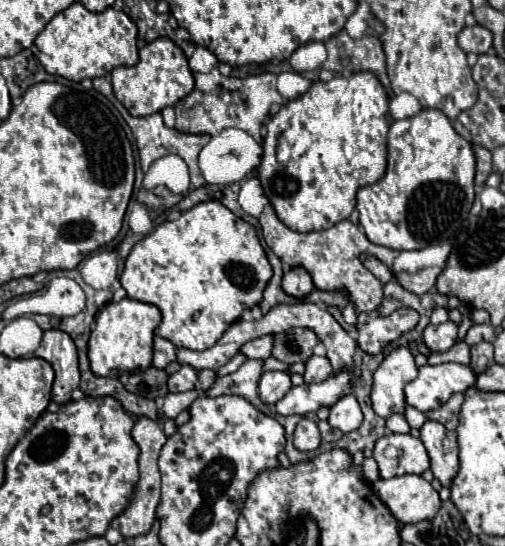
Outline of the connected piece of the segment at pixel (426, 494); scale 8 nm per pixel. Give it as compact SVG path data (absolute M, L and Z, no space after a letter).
M421 475L379 479L373 489L401 523L433 519L441 507L439 493Z

